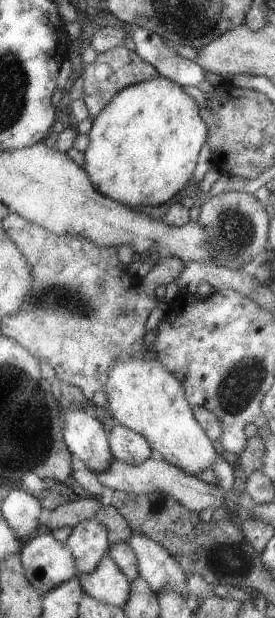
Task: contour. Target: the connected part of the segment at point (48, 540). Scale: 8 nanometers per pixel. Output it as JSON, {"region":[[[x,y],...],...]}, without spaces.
{"region":[[[47,529],[25,542],[20,553],[20,564],[28,582],[41,595],[76,577],[78,573],[72,550],[63,542],[58,542]]]}

